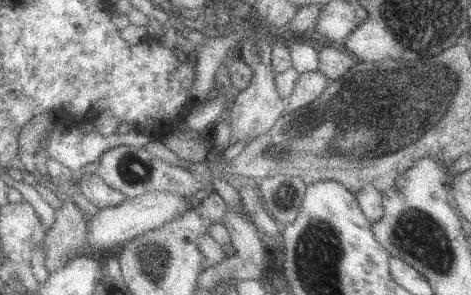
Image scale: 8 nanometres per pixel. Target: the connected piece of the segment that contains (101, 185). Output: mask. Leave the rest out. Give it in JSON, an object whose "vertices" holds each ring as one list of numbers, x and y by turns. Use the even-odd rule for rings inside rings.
{"vertices":[[99,173,91,176,81,175,79,191,81,194,99,210,120,206,131,199,124,193,113,189]]}

